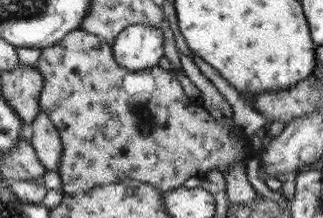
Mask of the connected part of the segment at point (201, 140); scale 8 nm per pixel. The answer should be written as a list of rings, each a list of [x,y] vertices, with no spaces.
[[[75,30],[60,43],[42,48],[37,67],[43,74],[40,109],[54,123],[63,144],[58,174],[64,195],[83,195],[125,177],[153,185],[164,193],[191,177],[203,179],[213,169],[225,176],[237,161],[247,162],[247,137],[241,133],[235,136],[227,124],[215,121],[207,110],[191,103],[174,72],[160,66],[142,70],[123,68],[115,60],[111,44],[92,33]]]

